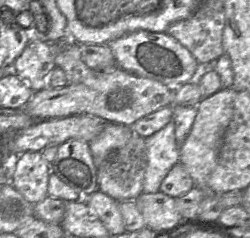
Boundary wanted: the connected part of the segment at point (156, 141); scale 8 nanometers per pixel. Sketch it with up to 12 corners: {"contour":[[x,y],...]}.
{"contour":[[172,119],[145,138],[143,193],[160,191],[179,162]]}

